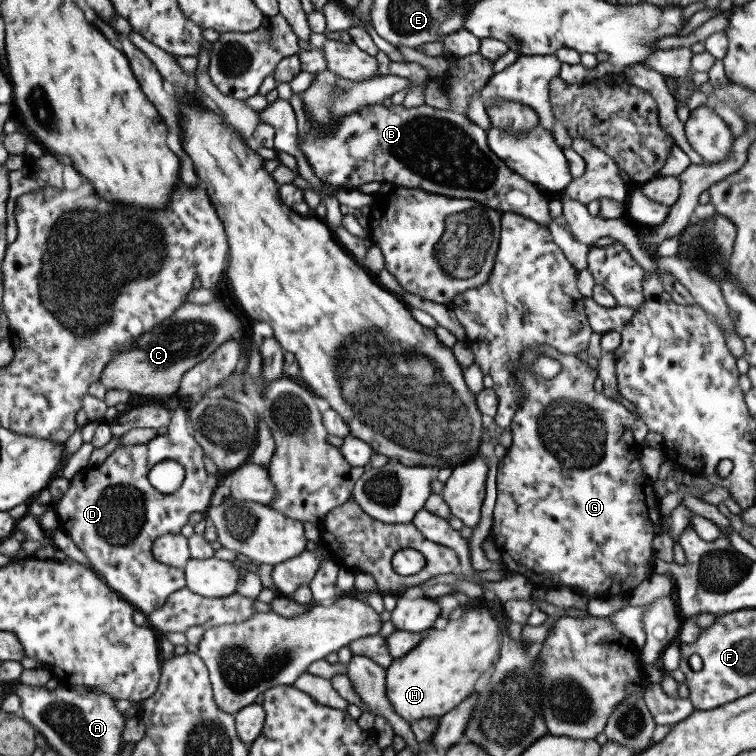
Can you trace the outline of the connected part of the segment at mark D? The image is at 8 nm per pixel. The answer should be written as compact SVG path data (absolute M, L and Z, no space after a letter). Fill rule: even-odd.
M173 410L167 433L156 435L146 444L120 446L101 464L75 473L68 490L53 506L58 527L91 564L92 571L144 615L165 603L165 599L185 586L184 572L152 557L151 545L157 536L179 533L189 514L204 514L217 478L203 467L202 449L189 431L188 417L183 410ZM175 460L184 470L183 481L171 494L161 494L147 480L147 474L157 462Z

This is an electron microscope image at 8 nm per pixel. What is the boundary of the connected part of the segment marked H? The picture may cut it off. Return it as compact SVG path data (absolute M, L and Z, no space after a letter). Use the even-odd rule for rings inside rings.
M468 606L456 620L447 619L441 629L429 627L421 641L404 656L393 659L385 669L385 692L395 713L403 717L407 724L425 717L440 717L457 706L473 691L475 680L487 672L487 668L498 660L500 652L500 631L496 619L483 607Z

